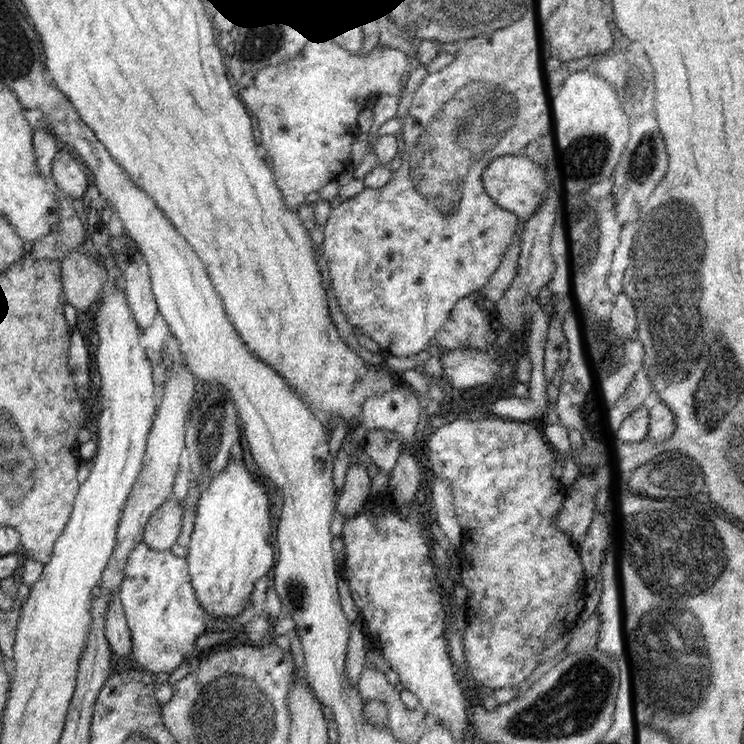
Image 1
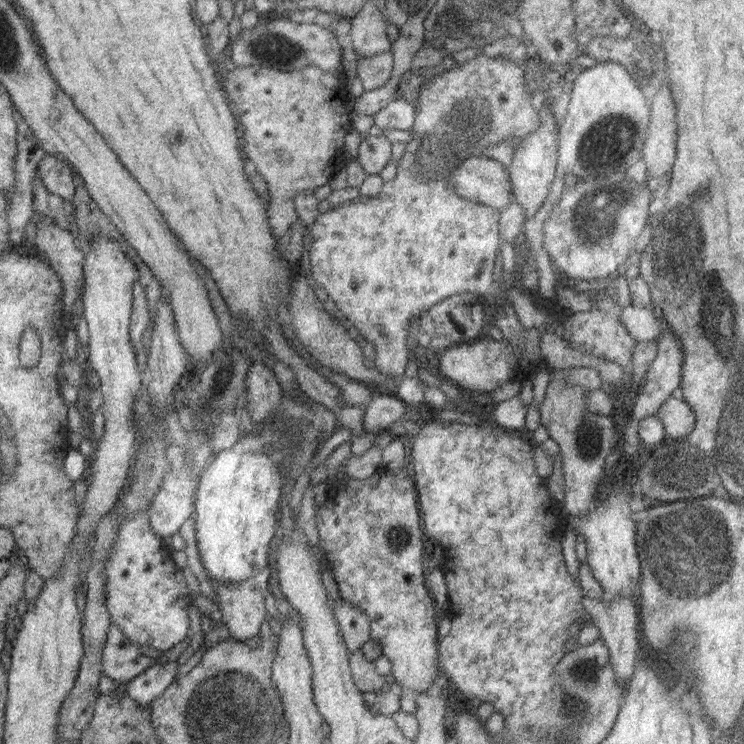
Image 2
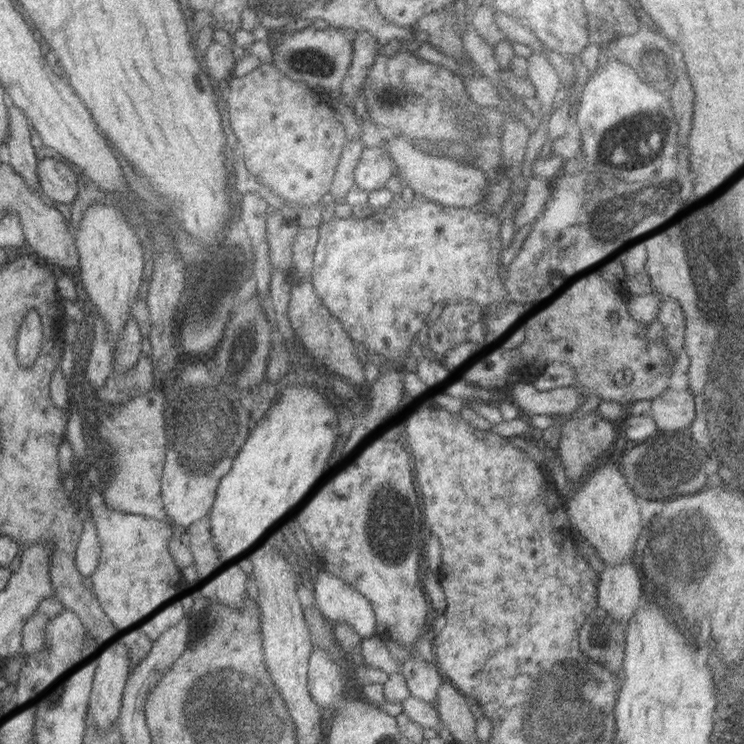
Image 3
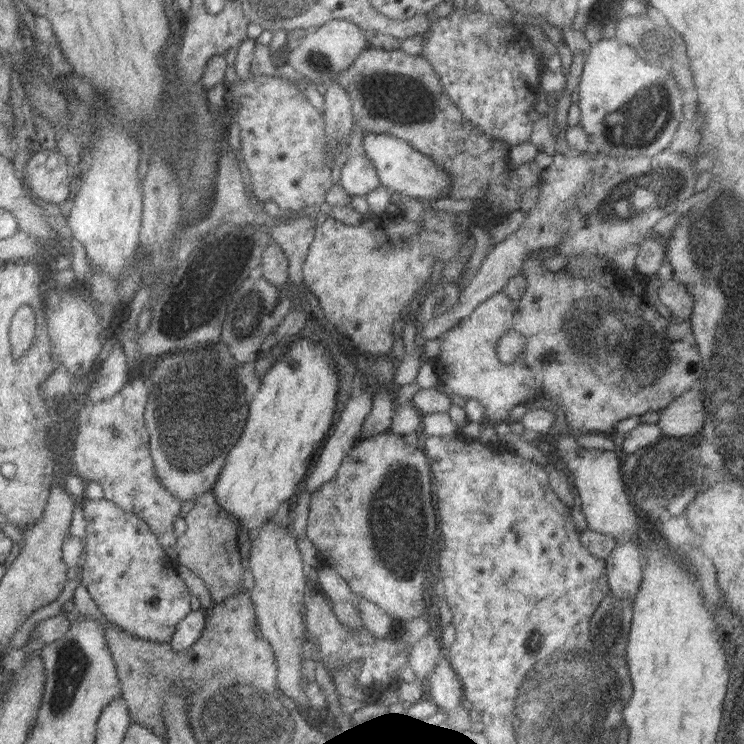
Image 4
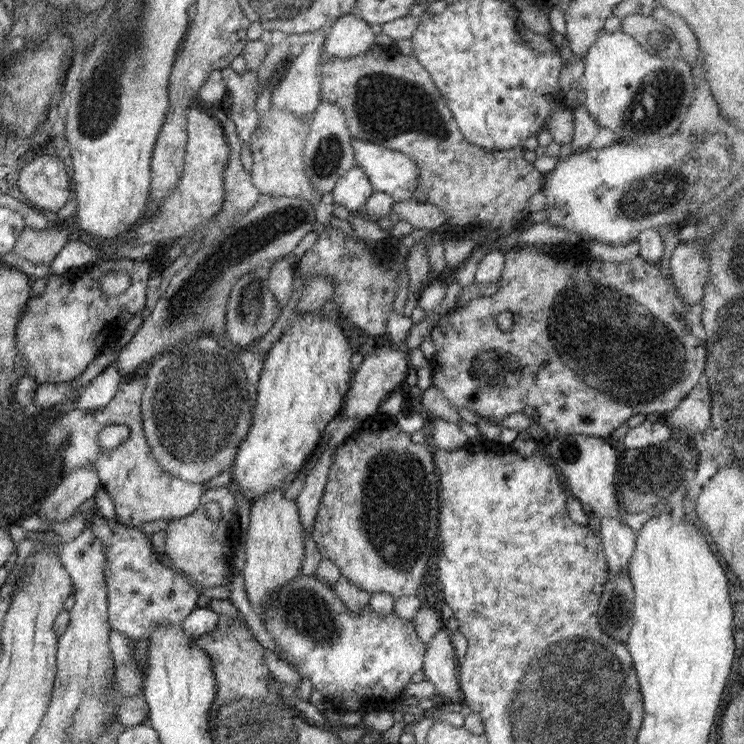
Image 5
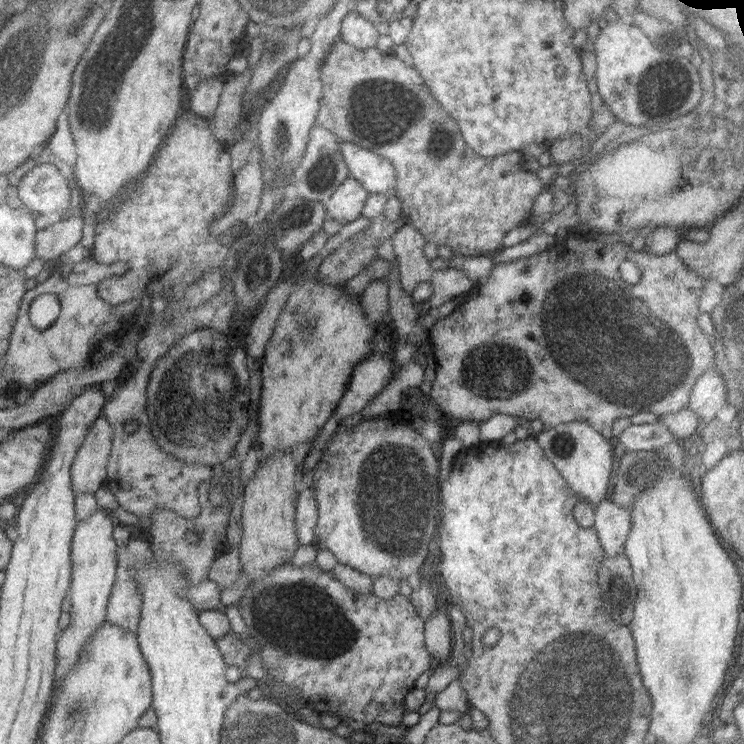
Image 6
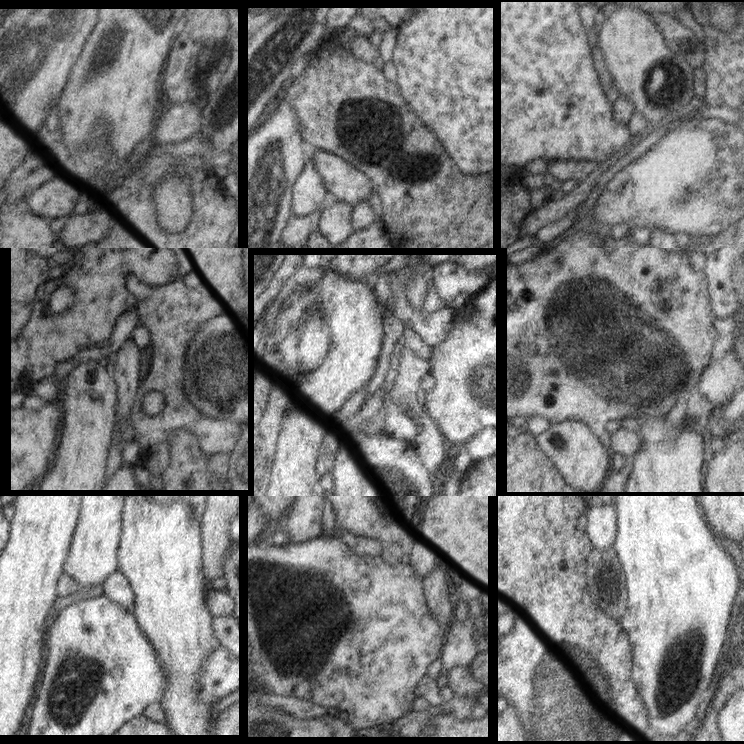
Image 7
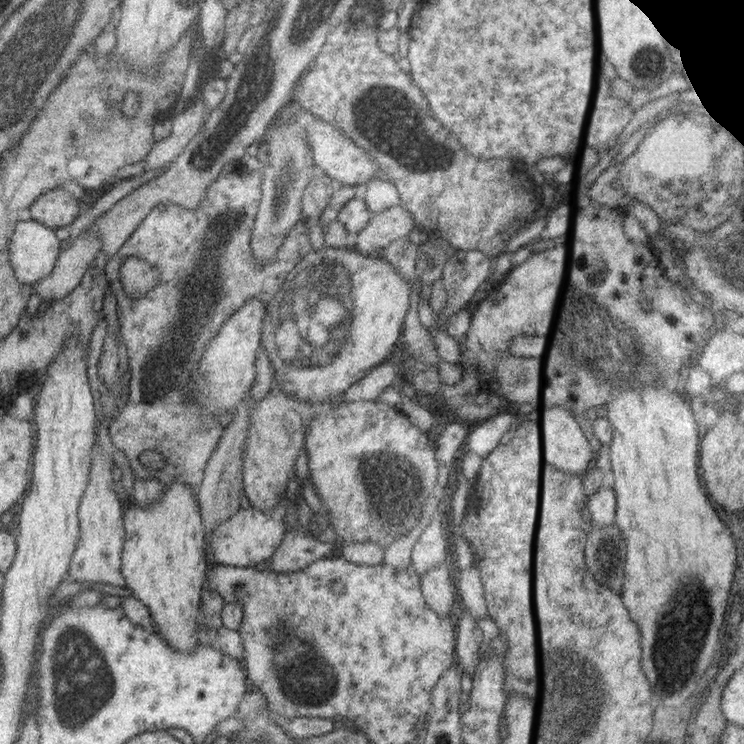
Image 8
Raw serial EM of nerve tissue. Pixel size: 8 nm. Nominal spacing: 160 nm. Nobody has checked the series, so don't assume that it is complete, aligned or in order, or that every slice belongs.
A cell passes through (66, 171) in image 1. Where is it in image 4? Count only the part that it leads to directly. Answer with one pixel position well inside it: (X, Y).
(46, 173)

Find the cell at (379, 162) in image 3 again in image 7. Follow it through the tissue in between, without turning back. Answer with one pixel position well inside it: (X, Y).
(335, 224)

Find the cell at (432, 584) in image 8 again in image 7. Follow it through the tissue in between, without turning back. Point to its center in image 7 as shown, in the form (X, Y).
(435, 587)

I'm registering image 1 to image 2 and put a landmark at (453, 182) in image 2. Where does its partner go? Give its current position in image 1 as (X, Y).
(465, 181)

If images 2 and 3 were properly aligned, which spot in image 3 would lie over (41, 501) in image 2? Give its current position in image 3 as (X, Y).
(45, 506)

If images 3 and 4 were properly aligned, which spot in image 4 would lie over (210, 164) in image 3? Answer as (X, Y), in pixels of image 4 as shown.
(207, 160)

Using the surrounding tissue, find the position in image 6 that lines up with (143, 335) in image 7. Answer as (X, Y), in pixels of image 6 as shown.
(120, 355)

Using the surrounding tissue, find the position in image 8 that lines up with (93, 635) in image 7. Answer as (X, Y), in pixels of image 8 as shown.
(100, 650)

